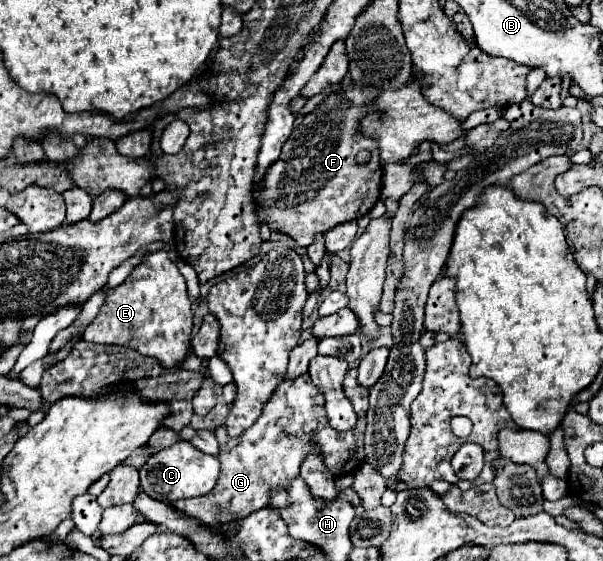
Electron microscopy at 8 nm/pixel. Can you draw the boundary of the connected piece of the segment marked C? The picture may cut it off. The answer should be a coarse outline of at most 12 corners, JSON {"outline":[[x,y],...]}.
{"outline":[[178,441],[140,467],[140,489],[172,503],[208,495],[220,463]]}

